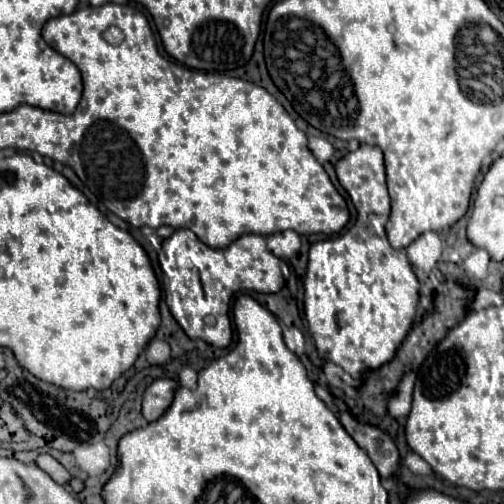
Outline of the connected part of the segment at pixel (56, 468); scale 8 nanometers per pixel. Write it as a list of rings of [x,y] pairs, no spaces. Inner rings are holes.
[[[45,453],[39,455],[37,465],[39,465],[47,475],[51,475],[53,481],[59,483],[59,485],[67,485],[67,483],[71,481],[71,473],[69,473],[57,459],[53,459],[51,455],[45,455]]]

